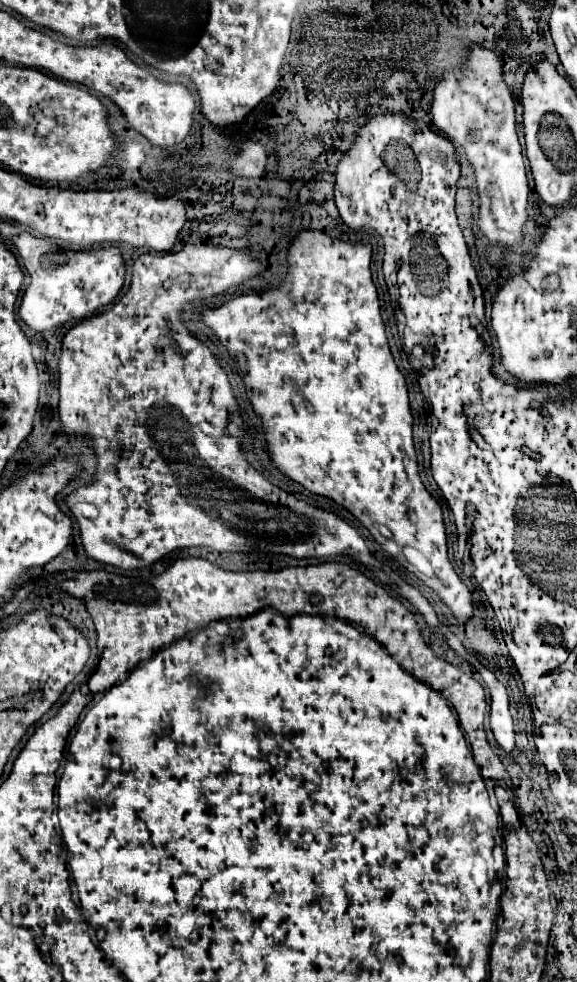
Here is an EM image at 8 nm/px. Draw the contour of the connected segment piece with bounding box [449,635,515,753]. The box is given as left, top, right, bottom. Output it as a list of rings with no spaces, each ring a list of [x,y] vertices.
[[[451,635],[449,637],[449,647],[459,653],[461,657],[465,657],[483,677],[485,685],[489,687],[489,695],[491,695],[491,711],[489,711],[489,721],[491,721],[491,731],[495,735],[495,741],[499,743],[499,747],[507,753],[513,751],[515,747],[515,731],[513,731],[513,719],[511,719],[511,713],[509,713],[509,699],[507,699],[507,689],[495,679],[493,671],[483,667],[479,663],[479,659],[475,655],[471,655],[463,645],[461,641]]]

